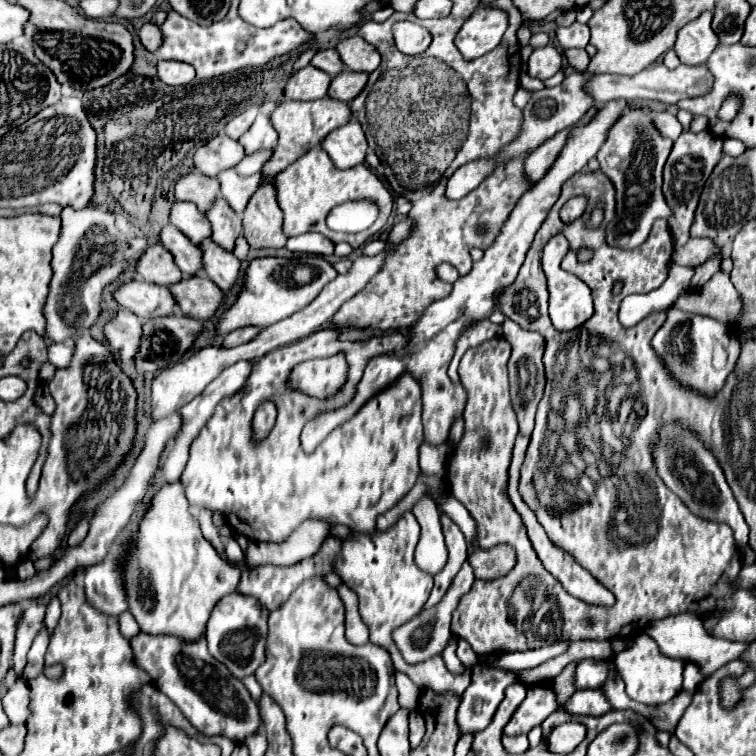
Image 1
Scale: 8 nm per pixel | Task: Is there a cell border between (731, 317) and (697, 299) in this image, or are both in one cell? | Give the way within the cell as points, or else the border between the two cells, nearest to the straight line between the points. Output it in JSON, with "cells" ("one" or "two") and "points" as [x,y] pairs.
{"cells":"one","points":[[716,310]]}

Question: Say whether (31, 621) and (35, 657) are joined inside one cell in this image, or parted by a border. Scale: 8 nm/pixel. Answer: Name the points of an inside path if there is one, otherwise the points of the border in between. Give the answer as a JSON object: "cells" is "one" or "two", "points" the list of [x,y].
{"cells":"two","points":[[22,676],[27,662],[27,653],[44,622]]}

